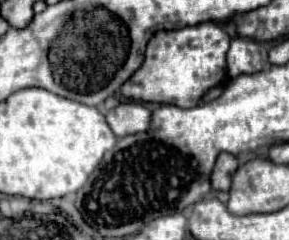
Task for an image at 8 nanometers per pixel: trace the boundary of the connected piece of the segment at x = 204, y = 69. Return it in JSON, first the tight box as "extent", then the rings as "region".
{"extent":[120,23,230,107],"region":[[[216,23],[158,31],[148,41],[142,67],[122,85],[120,93],[132,101],[168,103],[178,107],[196,107],[202,95],[222,83],[226,77],[226,53],[230,47],[228,33]]]}

